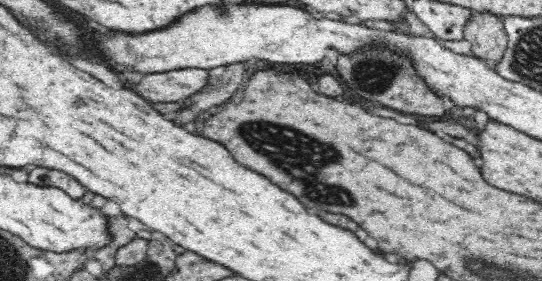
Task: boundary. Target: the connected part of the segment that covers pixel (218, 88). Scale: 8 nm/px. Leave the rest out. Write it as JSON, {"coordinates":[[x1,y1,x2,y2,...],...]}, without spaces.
{"coordinates":[[224,65,224,67,216,67,210,69,210,83,200,91,191,95,189,101,190,107,184,108,184,111,176,114,171,119,174,123,184,126,184,123,193,121,198,113,207,111,212,105,220,105,226,99,230,99,244,83,244,65]]}

